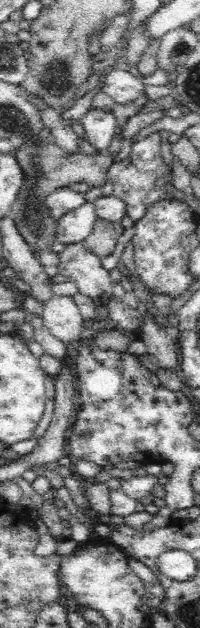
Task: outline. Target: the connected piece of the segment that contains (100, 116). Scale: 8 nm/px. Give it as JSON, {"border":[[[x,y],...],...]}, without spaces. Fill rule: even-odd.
{"border":[[[91,107],[79,121],[85,130],[84,139],[98,151],[107,152],[117,126],[113,112]]]}

